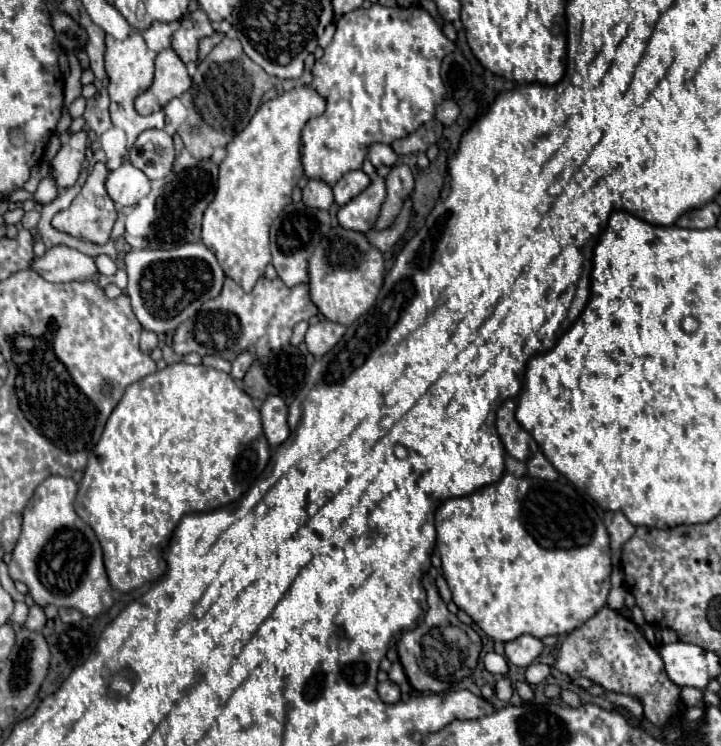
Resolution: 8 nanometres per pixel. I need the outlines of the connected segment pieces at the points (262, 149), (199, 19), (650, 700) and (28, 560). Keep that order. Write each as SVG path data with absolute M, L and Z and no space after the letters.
M311 86L293 88L283 96L263 102L261 108L255 112L255 116L251 118L251 122L247 124L247 128L227 144L227 158L219 164L217 194L203 216L201 238L203 244L217 256L225 276L233 278L239 286L243 286L245 292L253 290L255 282L265 274L265 266L271 262L271 252L269 252L271 222L279 216L283 206L291 202L291 192L303 176L303 166L299 160L301 130L311 118L323 114L325 106L327 102L323 102L323 98L319 98L319 92L313 90Z
M195 10L193 14L185 16L177 30L173 32L173 38L171 38L171 46L173 50L177 52L177 56L189 64L189 62L195 62L197 60L197 42L203 38L203 36L211 36L215 30L211 28L211 22L207 18L207 14L203 10Z
M609 608L599 610L581 628L569 634L569 638L561 644L555 668L569 674L571 678L585 676L595 684L603 686L605 690L633 694L641 698L647 720L655 726L663 726L665 722L669 722L681 706L679 686L675 686L667 678L663 670L663 660L659 658L657 650L645 640L641 628L633 620Z
M49 476L45 478L25 506L21 536L13 550L9 574L13 580L27 584L31 598L39 604L77 608L85 616L99 616L111 608L111 584L105 574L101 546L95 532L87 526L73 508L77 484L73 478Z

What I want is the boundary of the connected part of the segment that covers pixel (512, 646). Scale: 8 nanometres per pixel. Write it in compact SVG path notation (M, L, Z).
M523 634L513 642L505 644L505 656L509 660L509 664L515 666L531 666L543 652L543 642L531 634Z

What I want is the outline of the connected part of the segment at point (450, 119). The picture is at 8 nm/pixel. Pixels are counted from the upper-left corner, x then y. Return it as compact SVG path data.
M445 100L445 102L439 106L437 114L435 114L435 118L437 118L443 126L451 126L451 124L457 120L457 116L459 116L459 106L457 106L453 100Z

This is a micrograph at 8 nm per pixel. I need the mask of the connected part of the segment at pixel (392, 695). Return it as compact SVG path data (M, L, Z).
M391 680L381 682L381 684L377 686L377 692L379 692L381 700L383 700L383 702L387 702L387 704L399 702L399 686L397 686L395 682L391 682Z

